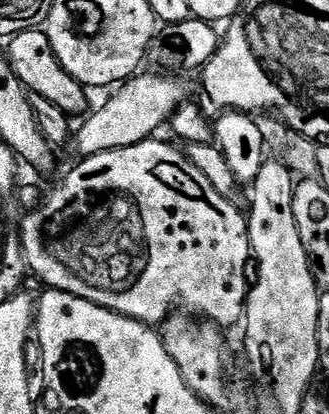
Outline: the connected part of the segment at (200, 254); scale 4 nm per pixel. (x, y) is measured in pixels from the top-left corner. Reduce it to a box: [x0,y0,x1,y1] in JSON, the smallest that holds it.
[18,139,252,327]

